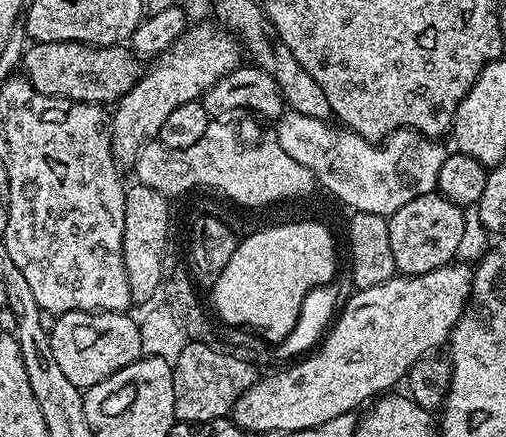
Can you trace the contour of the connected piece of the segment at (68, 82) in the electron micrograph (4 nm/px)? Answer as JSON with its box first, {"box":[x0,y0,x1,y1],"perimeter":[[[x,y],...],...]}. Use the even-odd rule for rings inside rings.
{"box":[22,41,140,103],"perimeter":[[[80,41],[31,43],[22,64],[25,79],[45,96],[63,96],[86,103],[115,103],[131,89],[140,75],[139,59],[126,46],[94,47]]]}

